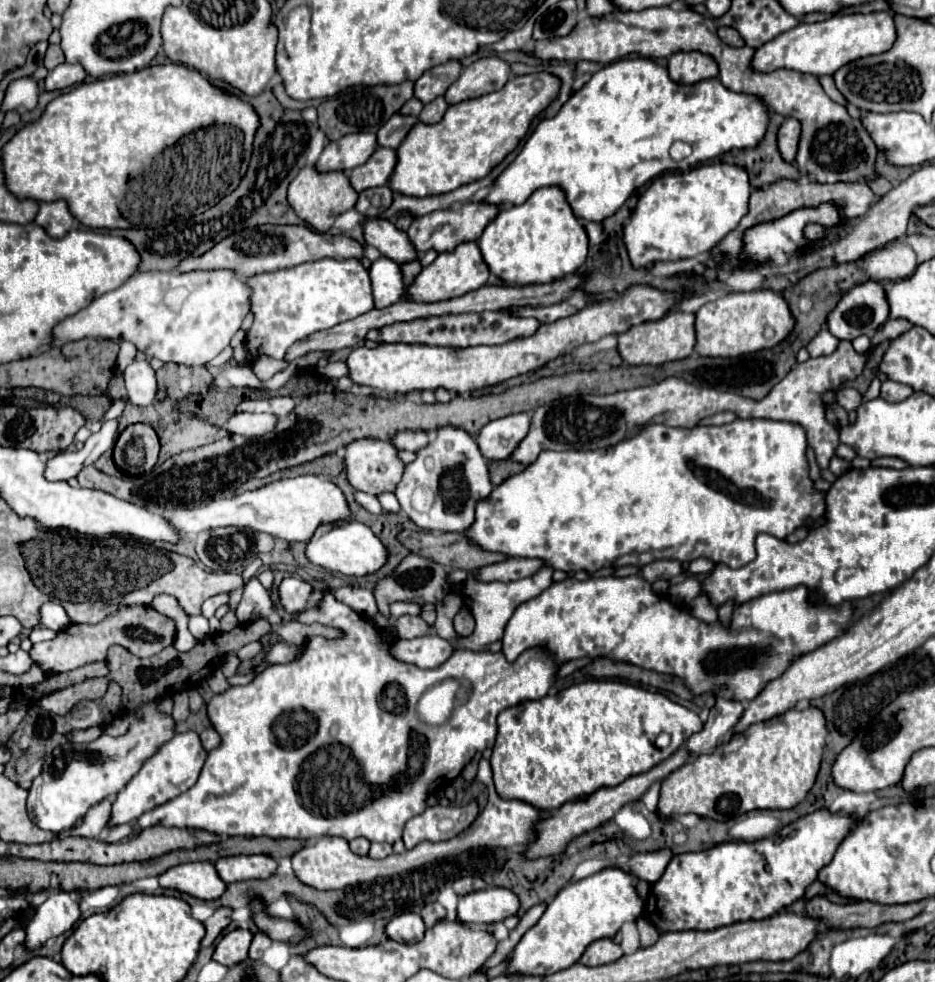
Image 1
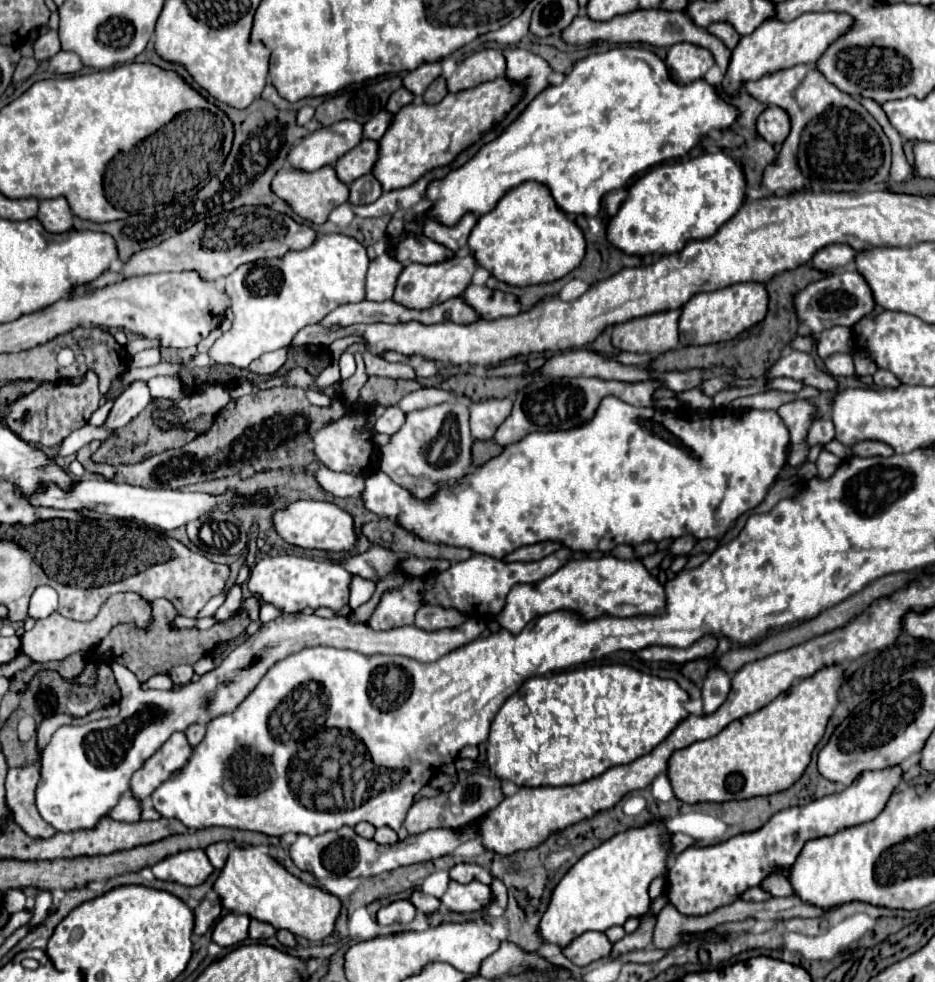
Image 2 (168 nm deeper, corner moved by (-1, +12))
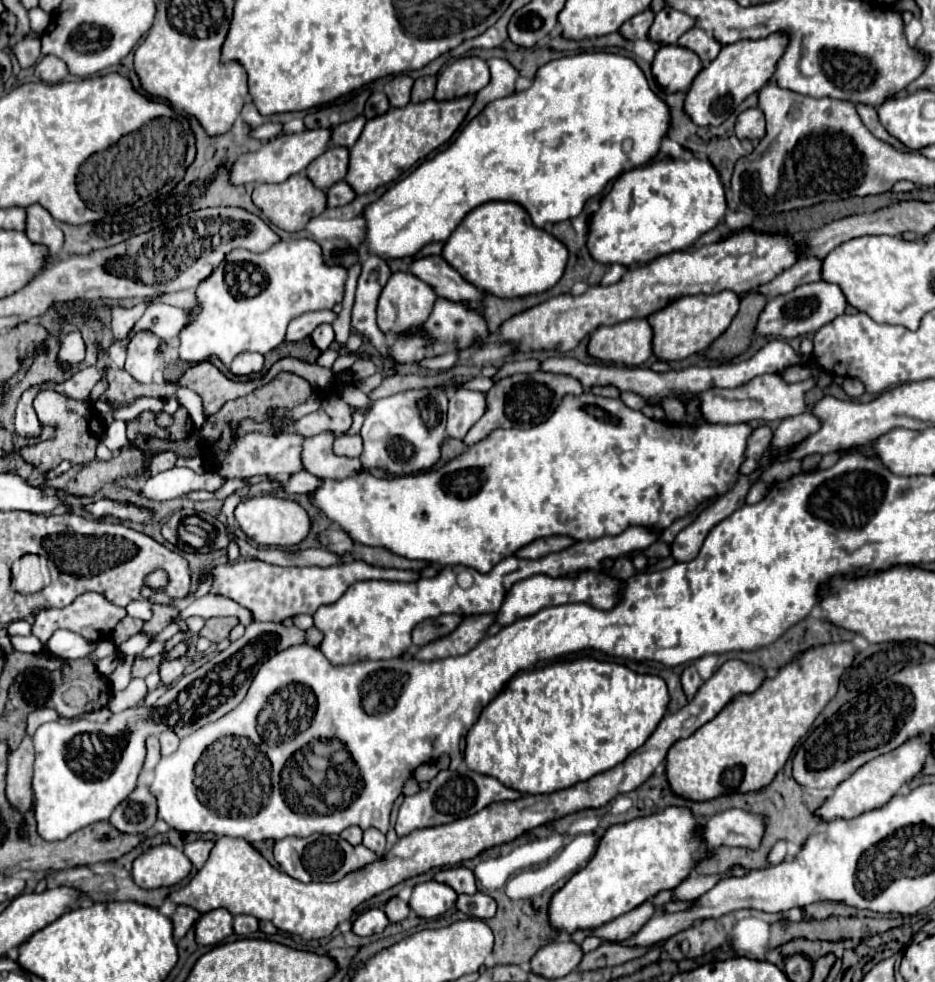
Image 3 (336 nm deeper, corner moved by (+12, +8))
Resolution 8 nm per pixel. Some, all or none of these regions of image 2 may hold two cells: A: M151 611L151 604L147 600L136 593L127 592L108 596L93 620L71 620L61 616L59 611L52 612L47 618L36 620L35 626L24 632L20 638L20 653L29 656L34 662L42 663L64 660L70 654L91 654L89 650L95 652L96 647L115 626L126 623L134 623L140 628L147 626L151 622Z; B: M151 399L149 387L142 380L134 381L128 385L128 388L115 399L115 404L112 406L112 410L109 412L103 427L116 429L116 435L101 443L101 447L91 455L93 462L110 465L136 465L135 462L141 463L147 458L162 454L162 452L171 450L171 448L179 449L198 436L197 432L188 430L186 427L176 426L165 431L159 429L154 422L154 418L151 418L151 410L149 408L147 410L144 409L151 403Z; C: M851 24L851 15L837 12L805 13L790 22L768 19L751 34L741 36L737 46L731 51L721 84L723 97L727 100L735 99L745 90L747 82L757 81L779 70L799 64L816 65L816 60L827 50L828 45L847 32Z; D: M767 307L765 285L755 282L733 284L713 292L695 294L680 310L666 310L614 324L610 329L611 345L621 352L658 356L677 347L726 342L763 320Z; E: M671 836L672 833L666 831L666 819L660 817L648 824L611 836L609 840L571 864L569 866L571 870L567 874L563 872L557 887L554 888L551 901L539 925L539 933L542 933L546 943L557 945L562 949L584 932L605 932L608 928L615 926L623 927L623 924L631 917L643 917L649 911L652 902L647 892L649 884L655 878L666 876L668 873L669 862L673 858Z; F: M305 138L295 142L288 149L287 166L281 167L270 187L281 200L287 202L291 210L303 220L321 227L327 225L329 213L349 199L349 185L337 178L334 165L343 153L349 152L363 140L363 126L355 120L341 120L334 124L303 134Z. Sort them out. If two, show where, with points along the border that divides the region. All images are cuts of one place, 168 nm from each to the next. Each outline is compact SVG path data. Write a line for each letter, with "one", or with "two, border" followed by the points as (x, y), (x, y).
A: one
B: two, border (143, 408), (129, 423), (116, 429)
C: one
D: two, border (680, 310), (677, 322), (680, 346)
E: one
F: two, border (287, 165), (290, 164), (302, 171), (312, 171), (323, 165), (331, 165), (333, 167)

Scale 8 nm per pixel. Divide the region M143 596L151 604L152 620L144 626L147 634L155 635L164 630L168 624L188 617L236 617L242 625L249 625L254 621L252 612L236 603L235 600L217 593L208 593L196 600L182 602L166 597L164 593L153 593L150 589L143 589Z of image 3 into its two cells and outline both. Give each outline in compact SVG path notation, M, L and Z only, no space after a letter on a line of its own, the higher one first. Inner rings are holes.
M143 589L143 596L149 601L161 604L170 604L179 609L175 621L180 621L188 617L202 617L204 619L215 617L236 617L242 625L249 625L254 621L252 612L236 603L235 600L217 593L208 593L200 596L196 600L182 602L177 599L166 597L164 593L153 593L150 589Z
M150 601L152 620L144 626L144 631L147 634L155 635L164 630L168 624L175 621L178 616L179 609L170 604L161 604L159 602Z

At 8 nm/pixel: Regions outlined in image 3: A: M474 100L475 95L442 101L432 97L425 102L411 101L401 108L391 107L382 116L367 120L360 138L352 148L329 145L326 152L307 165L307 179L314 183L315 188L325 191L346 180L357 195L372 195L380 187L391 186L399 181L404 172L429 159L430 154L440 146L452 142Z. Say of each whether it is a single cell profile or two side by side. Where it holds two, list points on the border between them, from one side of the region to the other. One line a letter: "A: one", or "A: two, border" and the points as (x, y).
A: two, border (349, 148), (349, 164), (345, 179)

